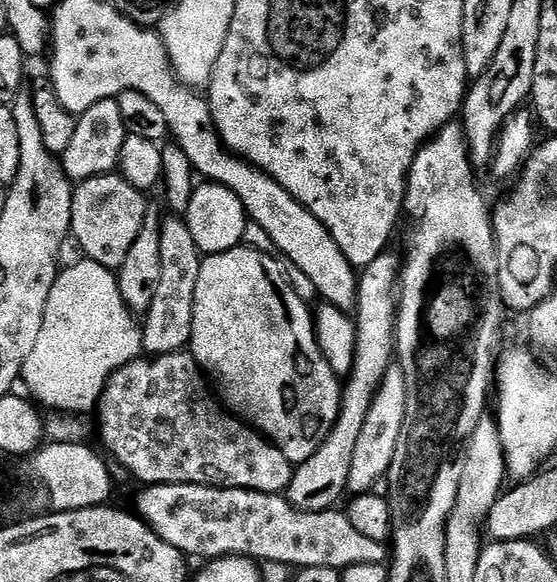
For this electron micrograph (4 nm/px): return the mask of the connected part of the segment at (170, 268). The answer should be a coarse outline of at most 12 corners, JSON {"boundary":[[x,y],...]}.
{"boundary":[[163,219],[160,283],[140,324],[147,357],[183,351],[203,259]]}

